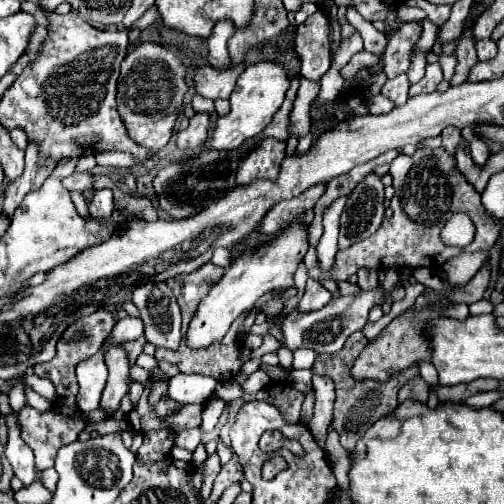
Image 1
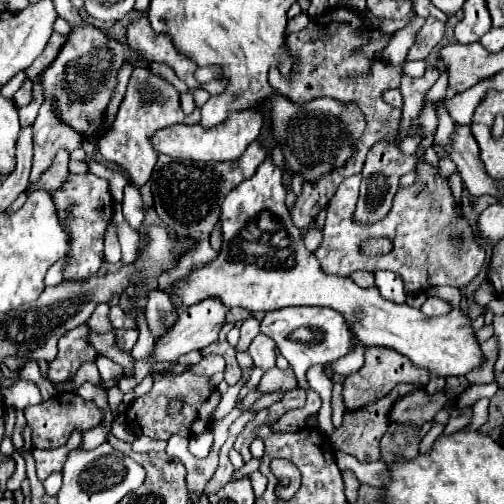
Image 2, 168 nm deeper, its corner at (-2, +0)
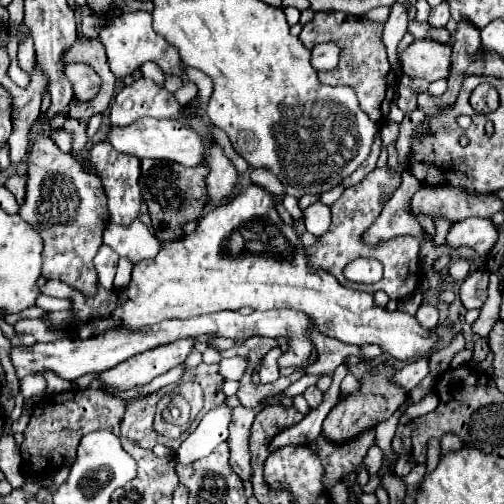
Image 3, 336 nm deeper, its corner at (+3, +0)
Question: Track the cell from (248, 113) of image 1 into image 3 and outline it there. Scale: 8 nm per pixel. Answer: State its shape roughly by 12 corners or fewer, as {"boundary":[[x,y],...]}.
{"boundary":[[177,120],[111,126],[123,154],[197,166],[203,140]]}

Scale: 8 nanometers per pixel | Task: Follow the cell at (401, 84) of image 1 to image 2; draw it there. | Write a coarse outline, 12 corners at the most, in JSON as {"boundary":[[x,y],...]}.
{"boundary":[[408,62],[404,76],[420,78],[424,76],[424,62]]}

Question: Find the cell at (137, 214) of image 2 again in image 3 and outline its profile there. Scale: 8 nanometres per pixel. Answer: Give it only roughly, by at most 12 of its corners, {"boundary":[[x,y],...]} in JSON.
{"boundary":[[141,220],[109,224],[103,244],[133,262],[155,258],[161,248]]}

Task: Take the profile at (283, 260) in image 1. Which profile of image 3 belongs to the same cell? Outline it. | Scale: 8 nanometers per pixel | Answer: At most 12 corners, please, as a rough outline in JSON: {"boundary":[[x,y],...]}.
{"boundary":[[185,338],[153,348],[107,372],[103,388],[131,390],[185,362]]}

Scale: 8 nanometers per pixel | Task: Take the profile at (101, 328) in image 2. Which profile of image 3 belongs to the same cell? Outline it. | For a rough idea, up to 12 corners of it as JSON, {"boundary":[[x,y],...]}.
{"boundary":[[49,136],[27,154],[43,276],[93,296],[101,180]]}

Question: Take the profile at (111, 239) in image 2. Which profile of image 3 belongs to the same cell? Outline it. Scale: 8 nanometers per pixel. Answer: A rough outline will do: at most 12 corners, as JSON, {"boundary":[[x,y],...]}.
{"boundary":[[105,244],[93,258],[99,284],[113,286],[119,256]]}

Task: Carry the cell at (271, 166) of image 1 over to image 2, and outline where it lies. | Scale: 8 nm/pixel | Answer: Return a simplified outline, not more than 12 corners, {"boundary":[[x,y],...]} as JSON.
{"boundary":[[266,158],[228,192],[222,250],[168,290],[268,312],[328,306],[436,376],[486,362],[460,288],[428,318],[324,274]]}

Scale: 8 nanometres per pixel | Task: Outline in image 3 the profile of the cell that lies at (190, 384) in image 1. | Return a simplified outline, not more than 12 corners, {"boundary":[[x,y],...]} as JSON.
{"boundary":[[245,356],[223,358],[225,378],[239,380],[247,368]]}

